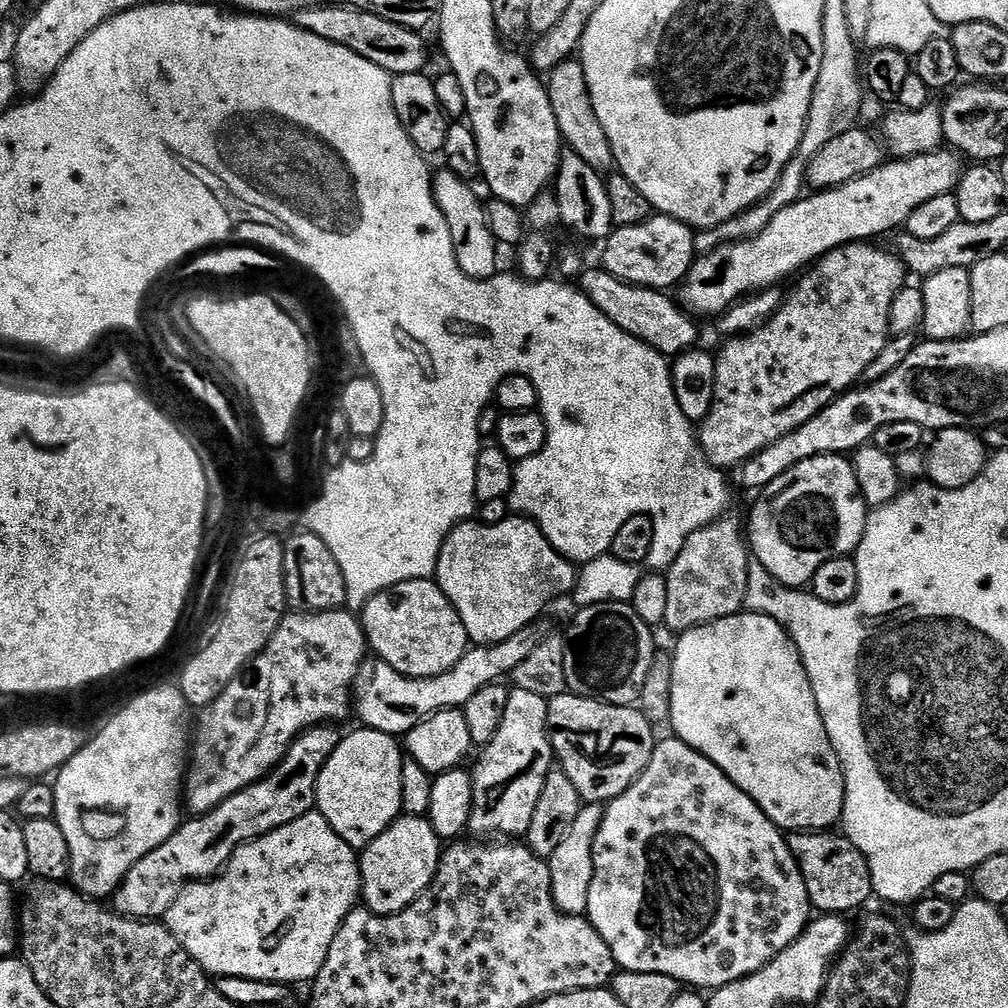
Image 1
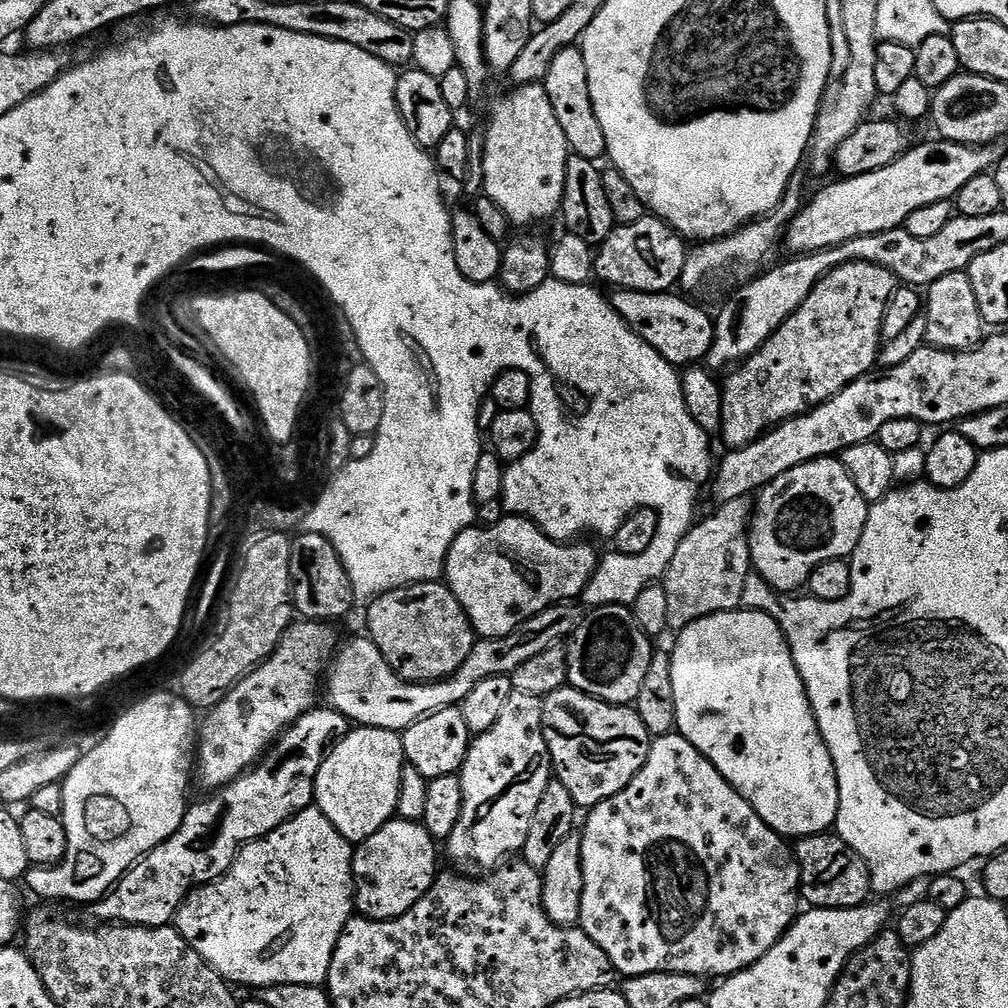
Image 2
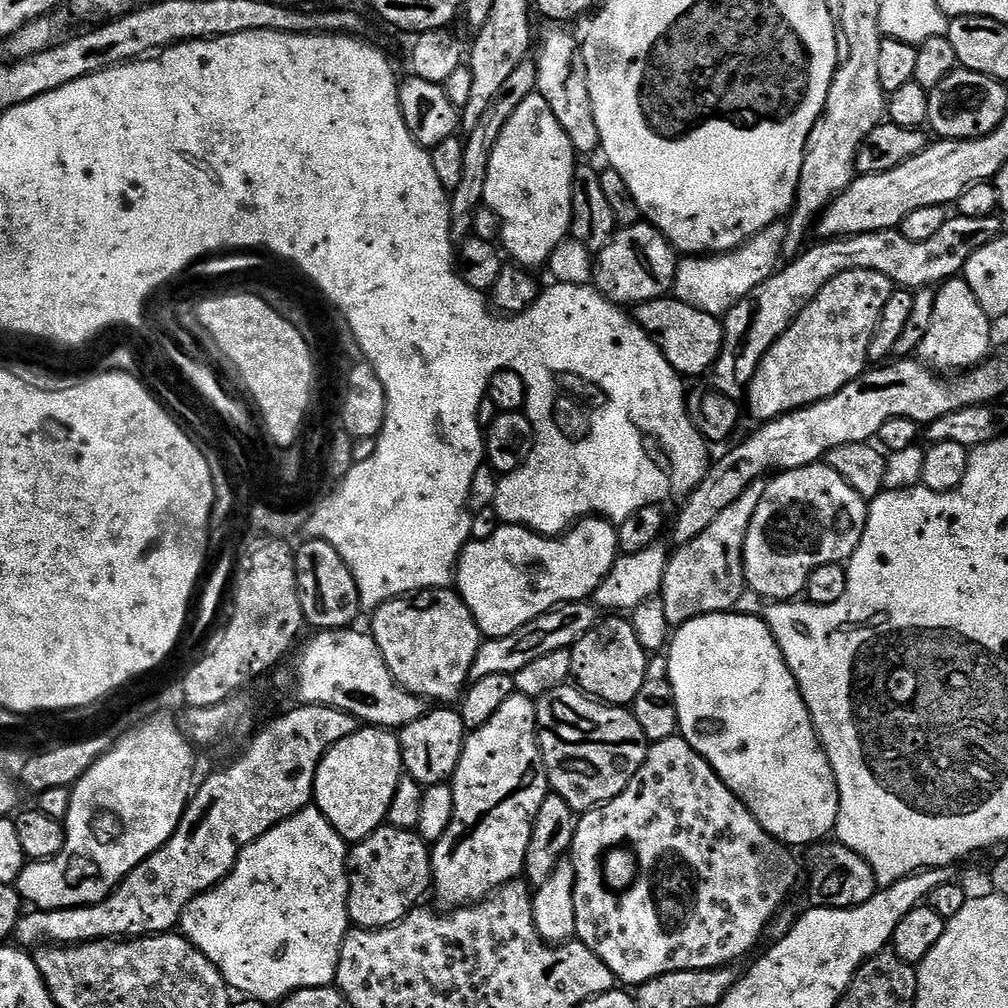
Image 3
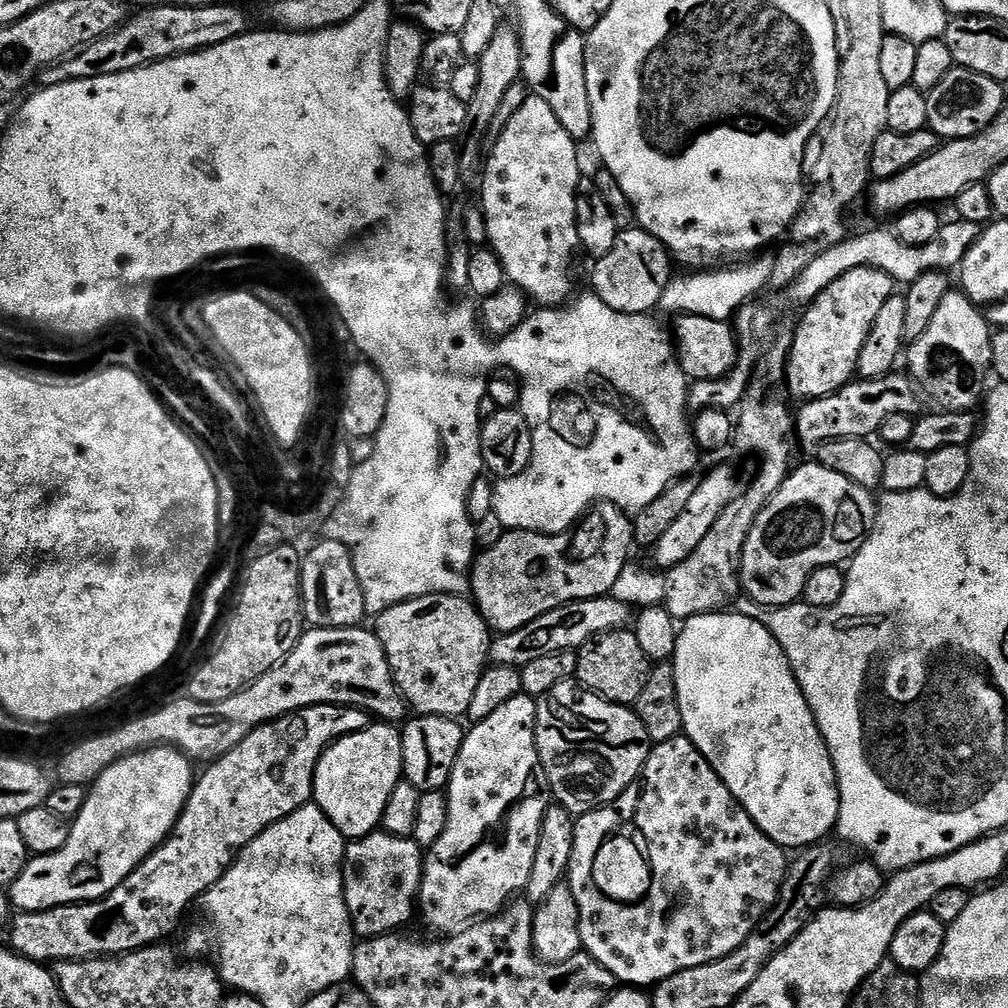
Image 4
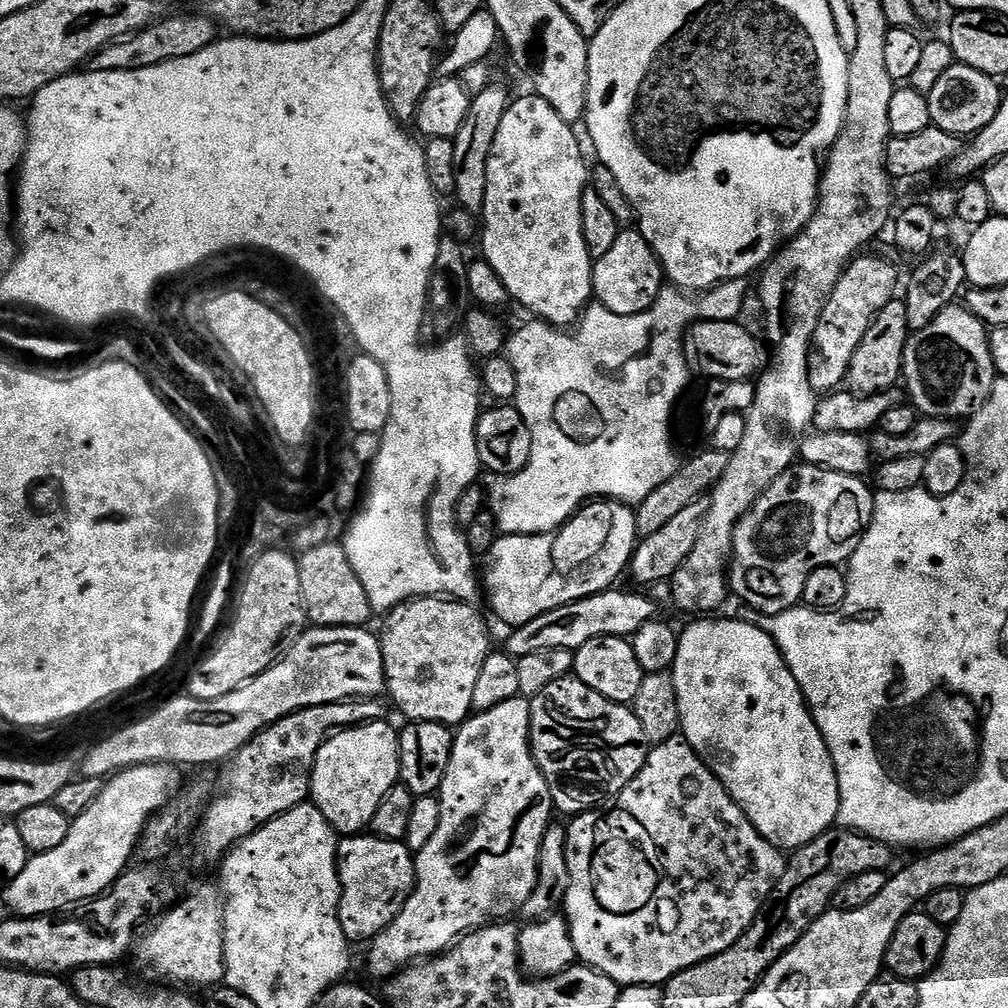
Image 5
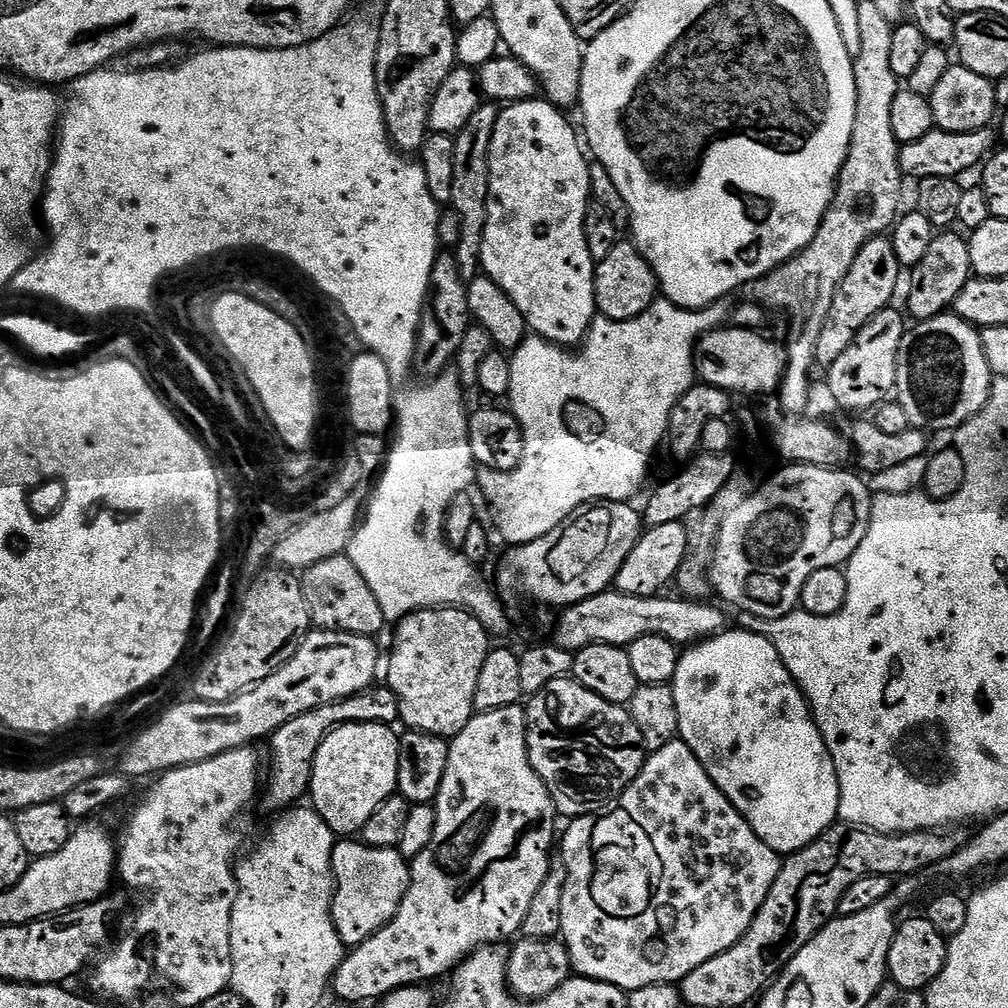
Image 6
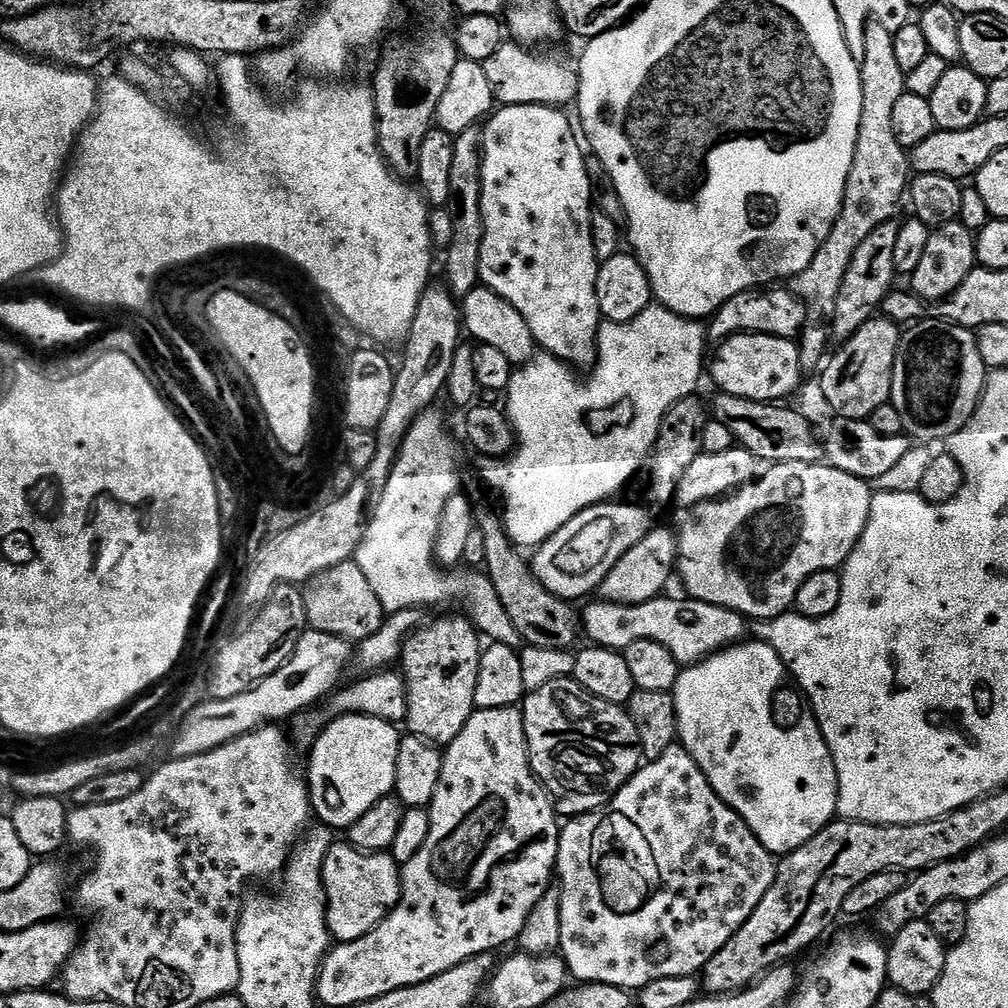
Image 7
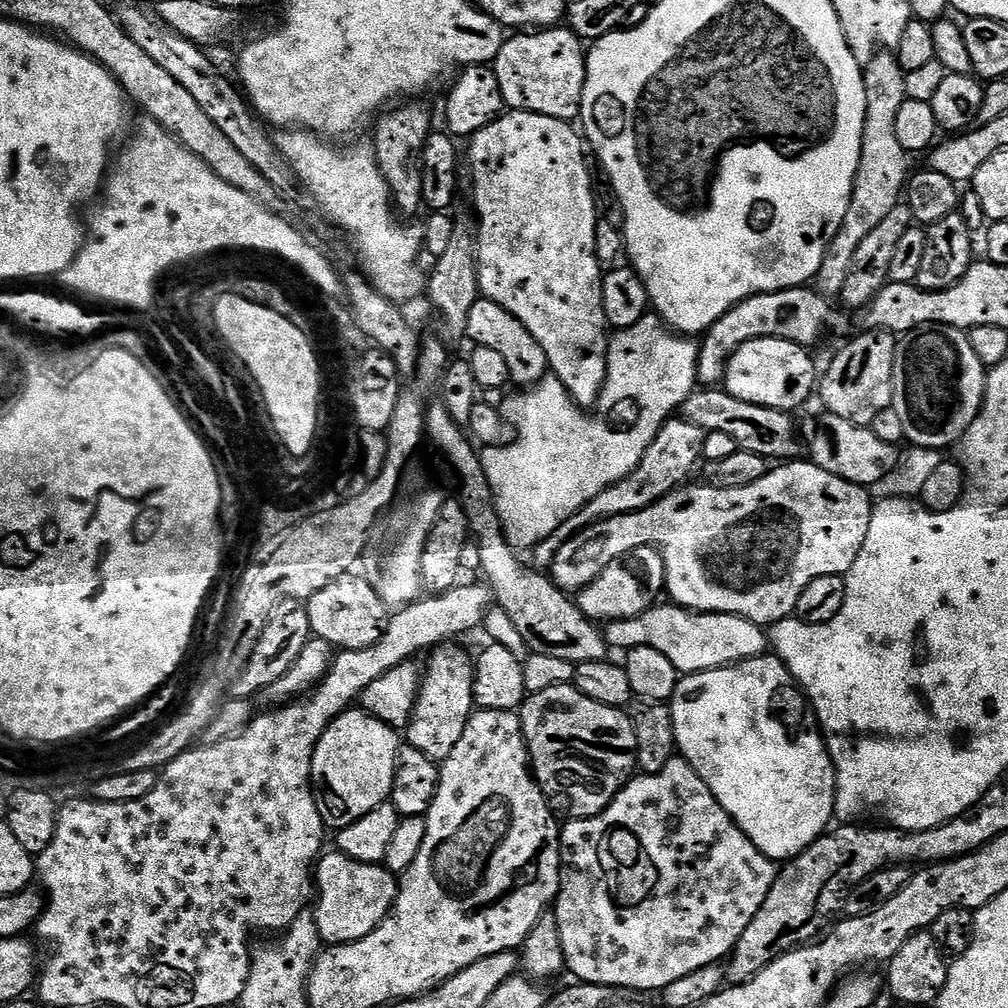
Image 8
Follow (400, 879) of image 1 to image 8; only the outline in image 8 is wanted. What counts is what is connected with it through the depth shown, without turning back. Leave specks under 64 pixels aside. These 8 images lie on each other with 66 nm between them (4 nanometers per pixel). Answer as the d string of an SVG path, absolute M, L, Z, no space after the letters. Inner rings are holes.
M339 850L331 851L325 851L314 868L314 888L318 893L314 915L321 941L335 946L366 938L387 918L396 902L398 880L383 864L358 862Z

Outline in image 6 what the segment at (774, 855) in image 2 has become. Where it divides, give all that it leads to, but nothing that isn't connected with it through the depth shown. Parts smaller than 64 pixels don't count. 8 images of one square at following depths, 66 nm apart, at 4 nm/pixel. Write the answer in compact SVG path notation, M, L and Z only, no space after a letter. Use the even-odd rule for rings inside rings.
M679 738L671 740L669 744L662 746L662 750L651 753L645 759L642 770L620 793L618 803L620 805L617 808L609 807L607 809L609 812L605 816L596 814L577 816L569 823L572 825L565 832L563 829L562 839L558 844L559 855L560 852L564 855L562 867L566 873L560 919L562 943L570 954L572 970L577 976L610 982L614 986L623 988L627 993L651 984L679 985L680 981L686 978L686 974L690 974L690 970L698 970L698 966L714 958L714 954L722 954L722 950L730 950L730 946L734 946L734 942L738 942L738 938L746 934L762 902L766 902L766 894L770 894L770 886L774 886L774 878L778 878L782 863L781 853L766 846L766 842L762 842L758 834L754 834L754 830L746 822L743 814L730 802L730 798L726 798L726 794L722 794L722 790L718 790L710 774L706 774L694 750L690 750L690 746L686 746Z

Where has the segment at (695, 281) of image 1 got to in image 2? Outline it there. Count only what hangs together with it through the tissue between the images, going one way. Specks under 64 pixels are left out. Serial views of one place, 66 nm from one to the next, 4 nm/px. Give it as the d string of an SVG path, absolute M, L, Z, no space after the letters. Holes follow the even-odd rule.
M935 138L929 144L909 147L890 166L882 166L882 170L870 170L870 174L861 176L846 176L837 179L837 184L828 184L813 200L809 199L801 208L800 213L788 223L786 229L786 244L788 240L789 253L803 254L817 252L823 248L833 248L842 242L850 242L854 238L862 238L866 234L882 234L882 230L894 230L907 225L910 214L921 206L930 206L930 202L952 200L970 182L970 178L978 178L989 170L995 169L1001 159L999 143L987 146L959 144L953 140Z

